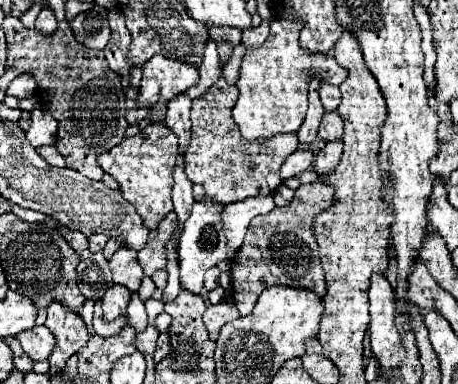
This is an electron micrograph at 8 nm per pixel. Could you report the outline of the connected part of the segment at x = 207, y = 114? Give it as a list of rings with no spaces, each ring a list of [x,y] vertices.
[[[221,73],[209,91],[197,99],[193,99],[191,121],[193,133],[191,143],[185,153],[185,173],[193,183],[201,183],[205,193],[219,203],[237,203],[245,197],[253,195],[271,195],[281,185],[279,167],[285,157],[299,147],[299,139],[295,133],[275,135],[271,139],[245,143],[241,133],[235,127],[231,117],[231,109],[237,99],[237,87],[225,81]]]

